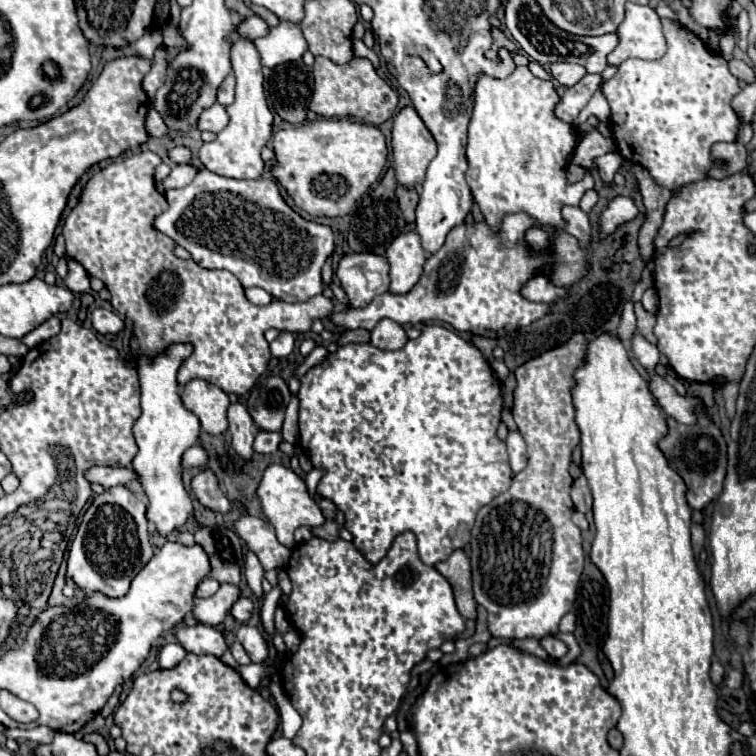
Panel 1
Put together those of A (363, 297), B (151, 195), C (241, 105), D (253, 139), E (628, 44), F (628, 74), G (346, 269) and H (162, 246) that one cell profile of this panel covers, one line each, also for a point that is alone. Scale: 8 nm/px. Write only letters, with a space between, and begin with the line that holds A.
A G
B H
C D
E
F

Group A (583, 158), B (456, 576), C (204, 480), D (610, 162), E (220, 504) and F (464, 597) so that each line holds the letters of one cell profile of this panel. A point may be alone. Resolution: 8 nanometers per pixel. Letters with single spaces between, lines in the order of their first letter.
A
B F
C E
D

